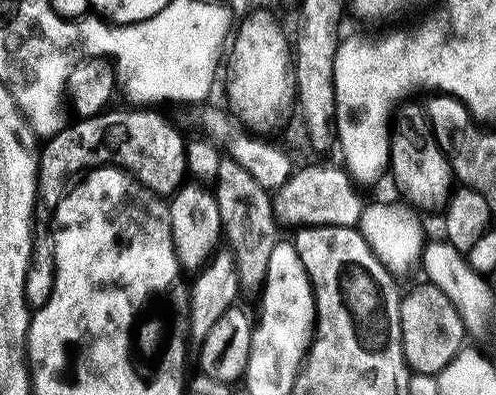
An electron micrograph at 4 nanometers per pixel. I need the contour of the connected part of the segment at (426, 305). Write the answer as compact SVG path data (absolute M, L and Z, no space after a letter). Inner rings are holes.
M423 284L410 290L400 298L400 332L406 364L416 374L438 375L451 362L458 351L463 349L463 315L459 314L452 300L440 292L440 288Z

